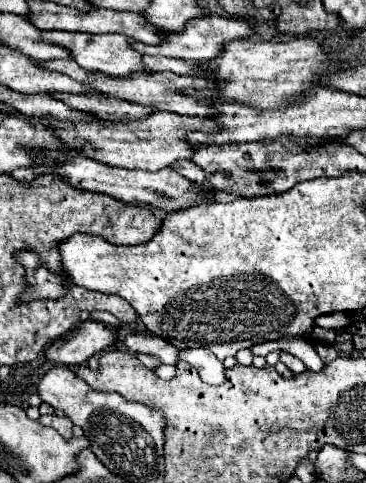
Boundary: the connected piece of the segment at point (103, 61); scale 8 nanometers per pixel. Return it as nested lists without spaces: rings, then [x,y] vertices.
[[[43,32],[43,42],[59,44],[65,50],[71,50],[71,56],[75,62],[79,62],[81,68],[85,70],[95,70],[103,74],[113,74],[113,76],[127,76],[133,72],[145,72],[141,54],[135,52],[123,34],[81,34],[81,32]]]

